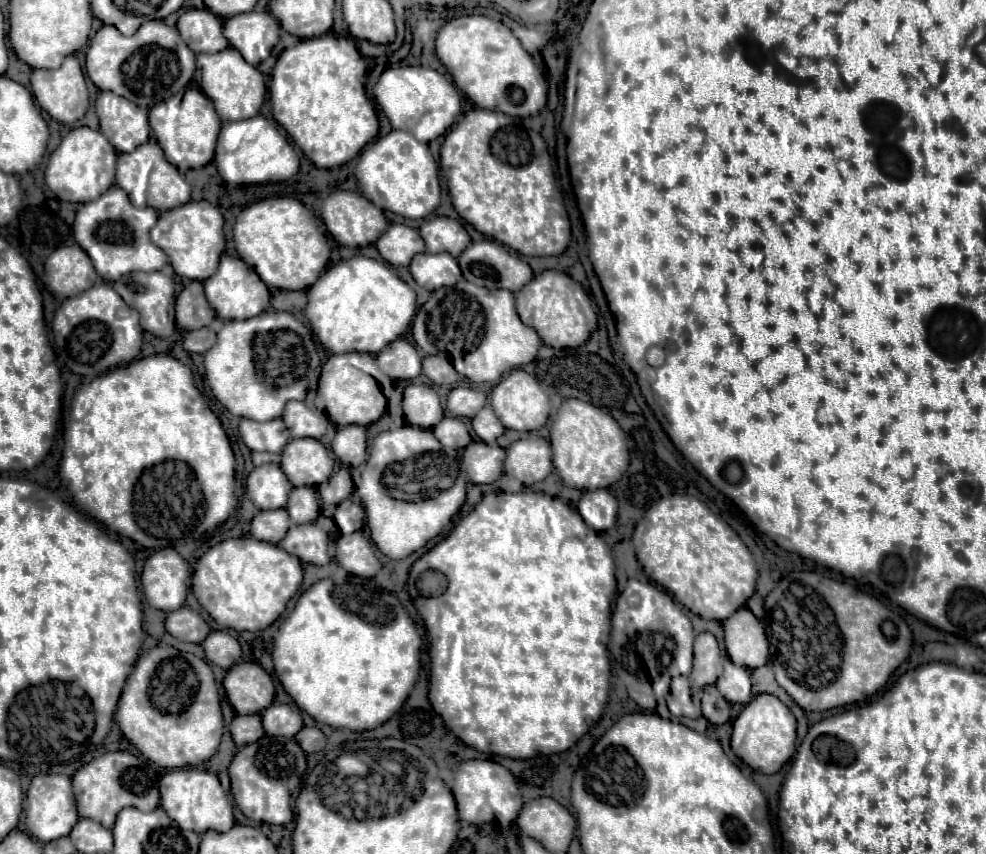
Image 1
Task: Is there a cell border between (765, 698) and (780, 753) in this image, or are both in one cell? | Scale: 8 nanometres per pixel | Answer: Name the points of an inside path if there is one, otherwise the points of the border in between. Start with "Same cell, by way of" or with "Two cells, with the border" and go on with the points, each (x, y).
Same cell, by way of (774, 726)

